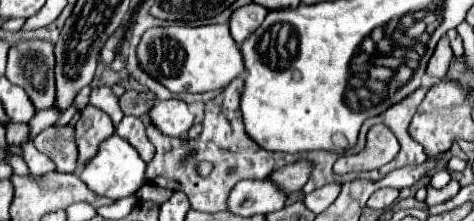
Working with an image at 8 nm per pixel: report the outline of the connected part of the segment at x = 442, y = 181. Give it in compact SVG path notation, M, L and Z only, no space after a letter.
M440 169L440 171L436 171L434 175L432 175L432 179L430 179L430 185L432 187L436 187L436 189L442 189L442 187L446 187L448 185L448 181L452 179L452 173L448 171L448 169Z

